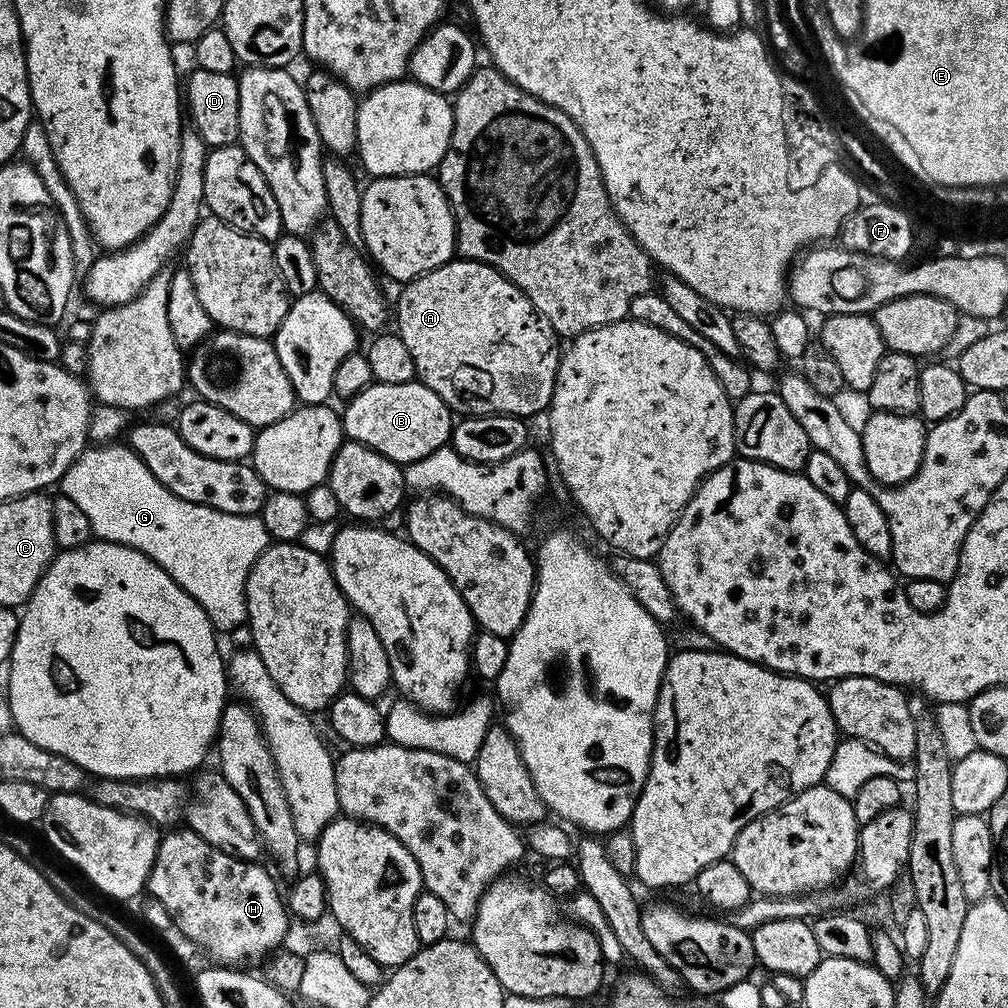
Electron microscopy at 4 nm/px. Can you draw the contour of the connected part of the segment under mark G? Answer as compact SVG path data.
M120 442L87 447L67 468L60 490L85 511L97 539L138 549L162 566L206 610L212 627L218 632L234 630L247 621L245 588L249 572L272 542L259 515L230 515L180 498L154 478L132 448Z

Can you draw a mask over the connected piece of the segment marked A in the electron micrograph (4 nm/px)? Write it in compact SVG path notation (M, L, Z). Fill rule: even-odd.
M453 258L447 264L422 274L417 280L407 281L401 288L404 289L400 292L400 301L397 304L395 301L394 304L395 331L402 338L402 342L406 342L407 348L410 349L410 358L414 358L419 383L426 385L430 390L434 390L434 394L438 394L438 398L442 398L442 402L446 402L453 413L469 416L529 418L528 416L536 416L539 412L541 415L547 409L552 402L554 386L556 385L556 375L562 355L562 340L561 337L557 336L554 326L549 320L532 305L530 298L526 298L526 294L521 288L514 286L514 282L510 282L510 278L506 278L497 268L489 264L483 264L477 260Z

